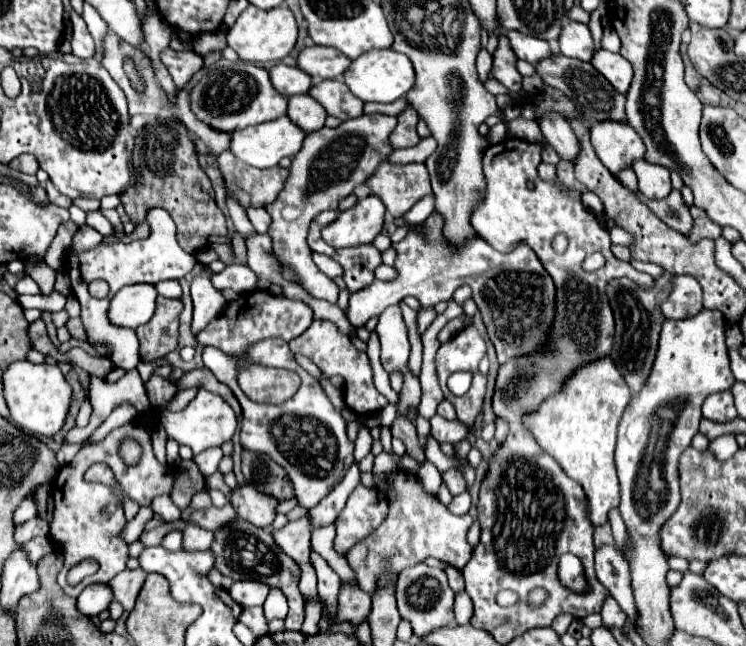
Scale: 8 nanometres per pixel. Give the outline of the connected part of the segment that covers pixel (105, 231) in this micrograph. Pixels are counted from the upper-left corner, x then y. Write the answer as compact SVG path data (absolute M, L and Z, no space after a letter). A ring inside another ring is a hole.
M96 210L96 212L88 212L88 218L86 218L86 224L96 228L102 236L116 236L116 230L114 226Z

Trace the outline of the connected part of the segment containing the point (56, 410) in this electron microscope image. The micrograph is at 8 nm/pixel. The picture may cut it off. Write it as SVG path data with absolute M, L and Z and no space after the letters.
M20 360L12 362L4 372L4 398L10 408L10 422L24 432L54 436L66 422L72 402L72 386L56 364L32 364L28 360Z

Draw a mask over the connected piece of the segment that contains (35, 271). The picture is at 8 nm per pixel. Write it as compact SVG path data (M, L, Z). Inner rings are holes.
M46 264L30 268L28 272L30 272L30 277L38 284L42 294L49 295L54 290L54 272Z

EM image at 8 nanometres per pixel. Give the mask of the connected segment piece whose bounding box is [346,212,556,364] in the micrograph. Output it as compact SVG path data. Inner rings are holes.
M434 212L424 224L426 224L426 238L418 232L408 232L408 236L402 242L392 244L392 248L396 250L396 262L394 262L394 268L398 270L396 280L392 280L392 282L374 280L370 286L350 294L350 308L348 308L348 314L346 314L350 324L356 326L356 328L366 324L368 318L382 314L388 306L398 304L404 296L416 296L418 302L420 302L420 308L434 306L440 300L450 300L450 296L454 294L454 290L458 286L468 284L472 288L472 298L476 300L476 306L480 308L488 336L490 336L490 340L496 348L500 364L514 360L514 358L520 358L520 356L528 356L534 350L538 350L546 342L546 330L550 328L552 318L554 318L556 290L554 290L554 282L552 282L550 274L544 270L544 266L540 264L534 250L528 248L526 244L520 244L510 254L502 254L502 252L494 250L490 244L486 244L482 238L468 240L464 244L464 248L450 248L444 242L442 218L440 218L438 212Z

